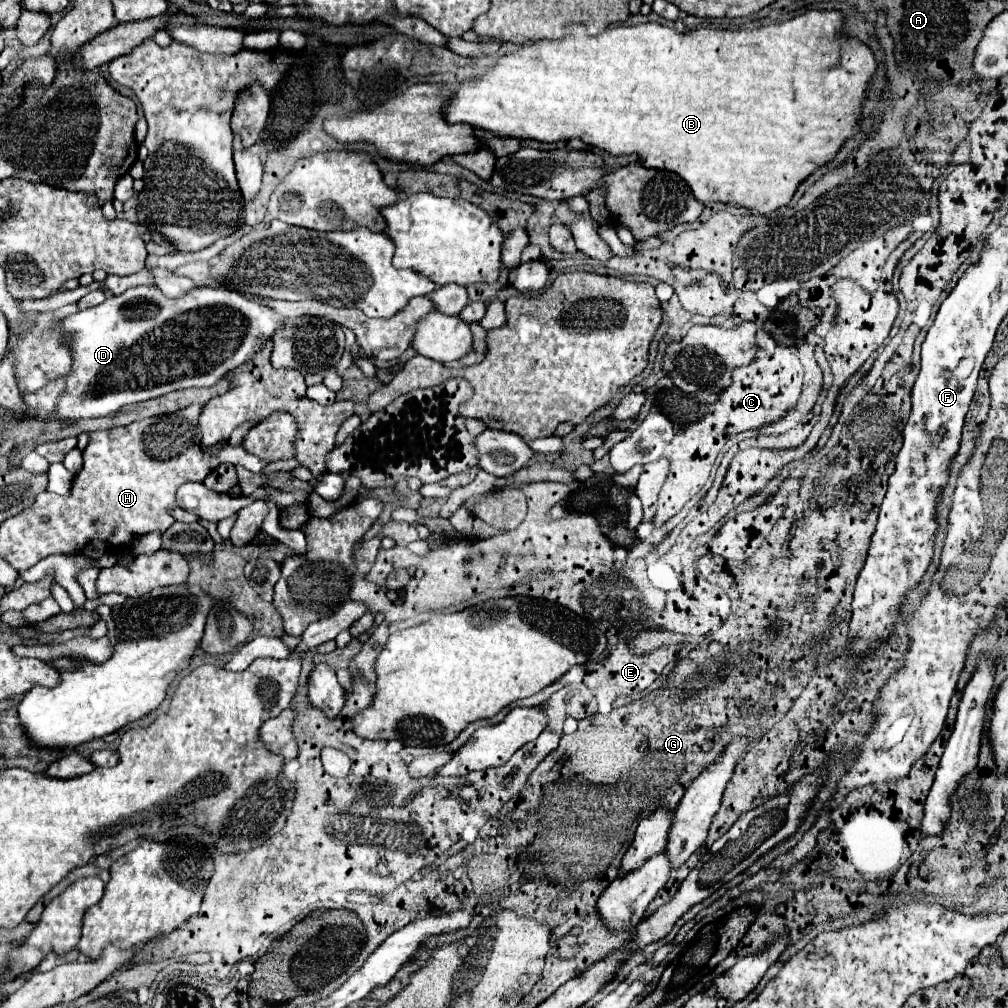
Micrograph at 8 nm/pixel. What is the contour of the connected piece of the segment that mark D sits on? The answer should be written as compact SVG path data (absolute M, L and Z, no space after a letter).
M136 286L136 288L128 288L124 294L120 296L108 296L100 306L90 308L90 310L80 310L68 318L62 320L62 334L68 338L68 344L72 348L72 356L74 356L74 364L72 364L72 374L62 376L60 380L50 382L44 390L36 392L36 394L24 394L24 402L30 406L30 418L98 418L98 416L108 416L114 414L116 410L120 410L122 406L128 404L136 404L136 402L144 402L150 398L158 398L164 396L168 392L174 390L184 390L184 388L192 388L192 386L212 386L216 384L222 376L226 376L228 370L234 370L236 366L244 364L246 360L250 360L250 356L254 356L260 350L260 344L264 344L266 338L274 336L276 328L280 328L282 318L272 312L268 306L262 306L256 300L250 300L238 292L230 292L230 290L220 290L220 288L192 288L190 292L186 292L180 298L166 298L162 294L160 288L156 286Z

